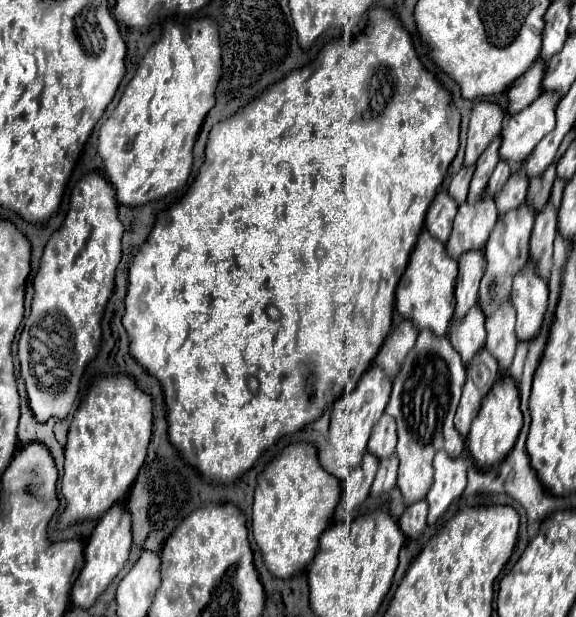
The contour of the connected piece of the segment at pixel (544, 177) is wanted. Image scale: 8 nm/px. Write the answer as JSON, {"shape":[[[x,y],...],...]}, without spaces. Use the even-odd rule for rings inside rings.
{"shape":[[[552,163],[540,177],[536,177],[536,179],[530,181],[526,203],[532,205],[534,211],[540,211],[546,205],[554,179],[556,179],[556,163]]]}

